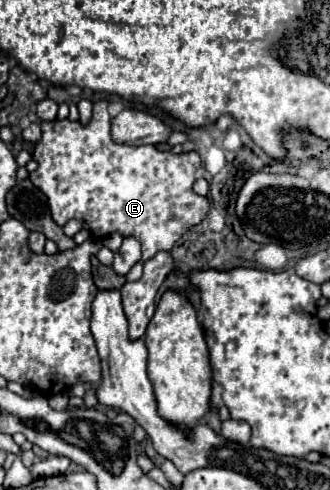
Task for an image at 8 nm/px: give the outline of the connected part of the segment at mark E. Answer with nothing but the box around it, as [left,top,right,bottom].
[29,101,209,261]

